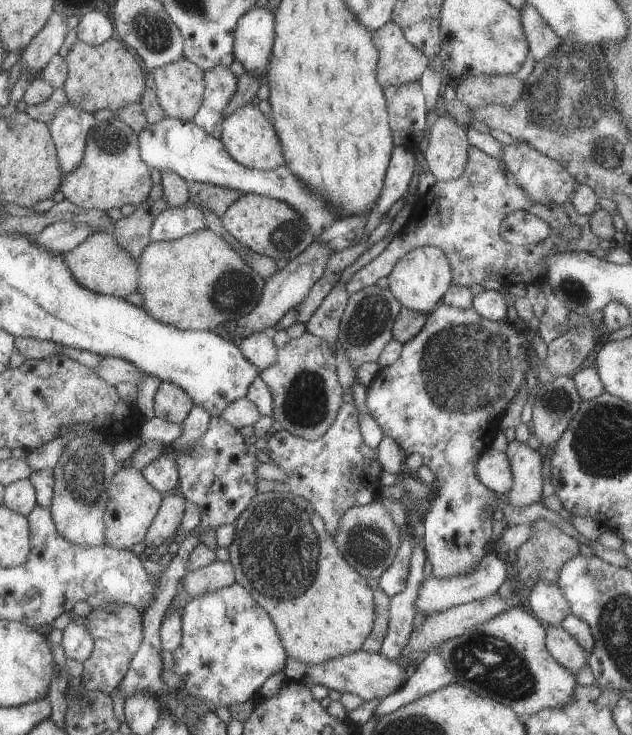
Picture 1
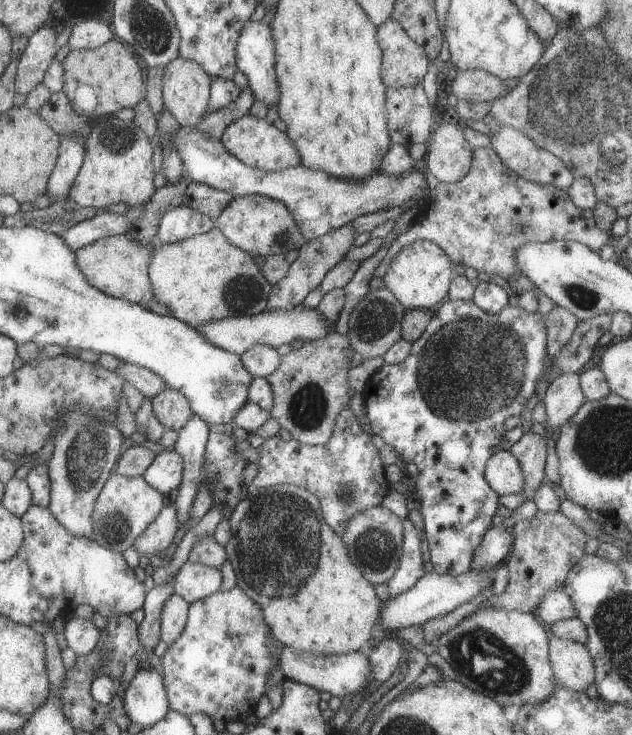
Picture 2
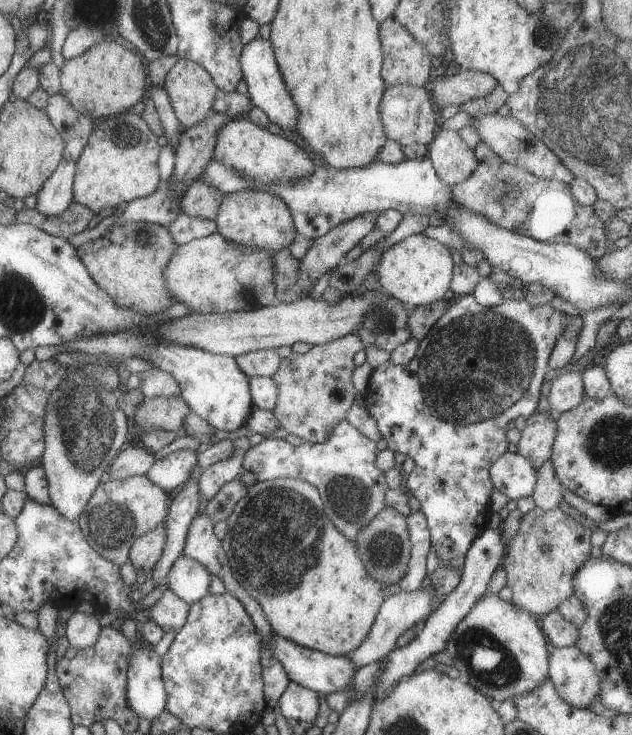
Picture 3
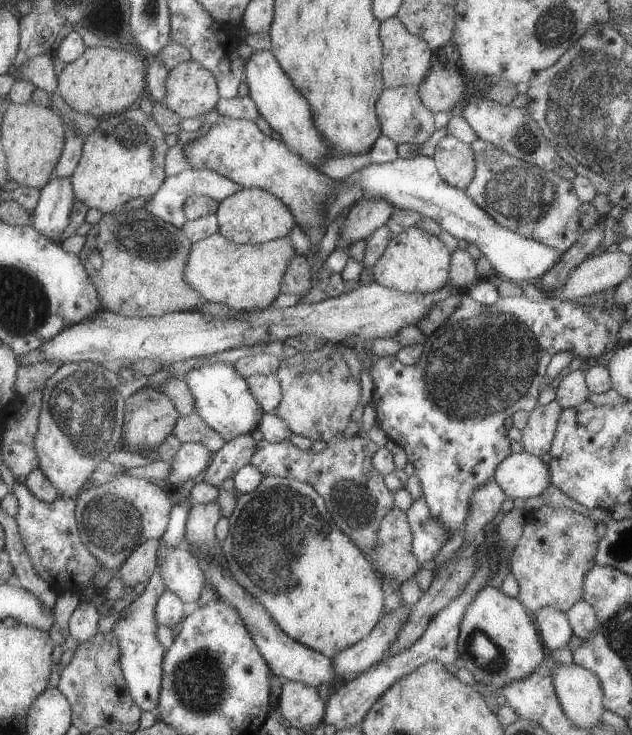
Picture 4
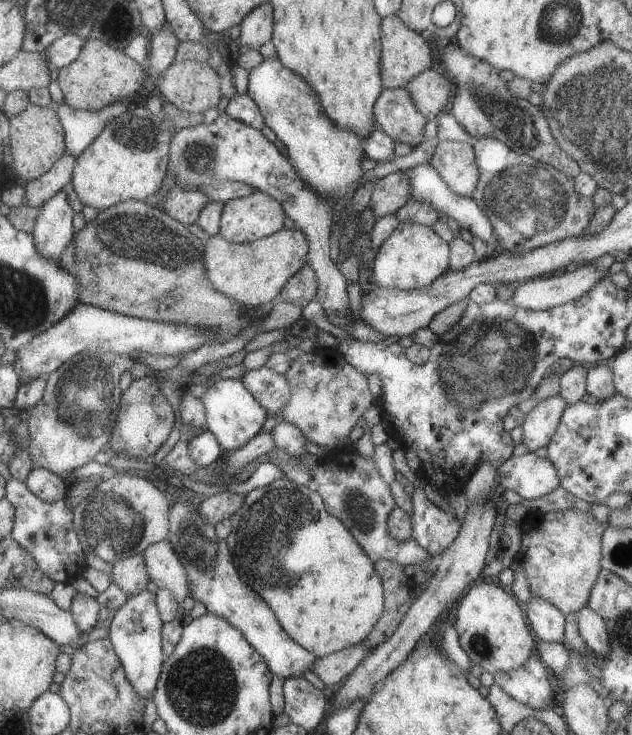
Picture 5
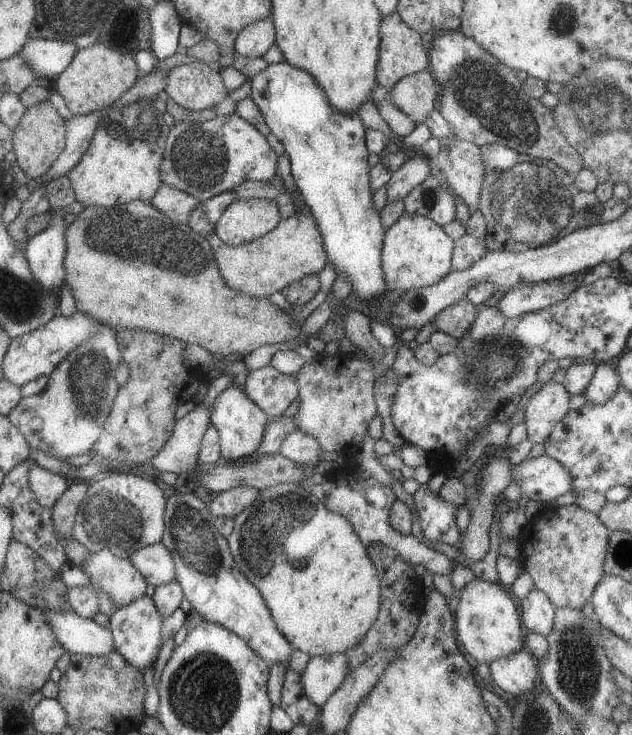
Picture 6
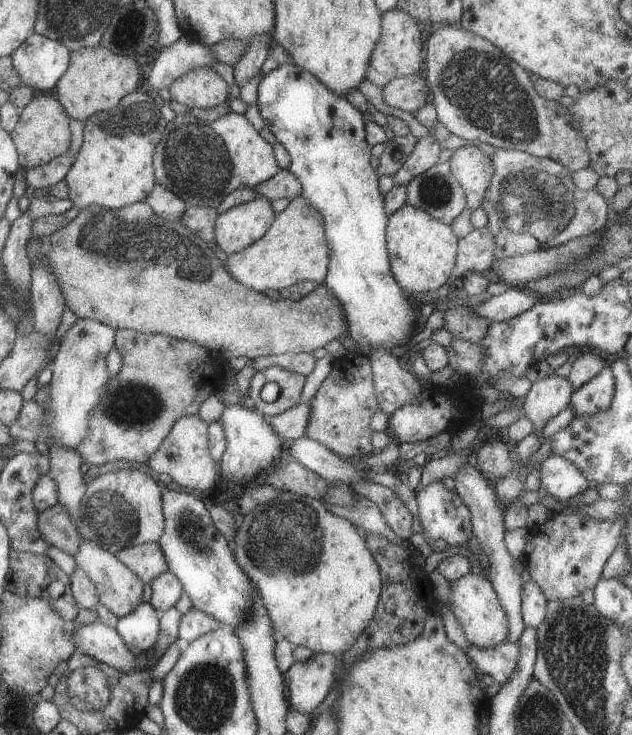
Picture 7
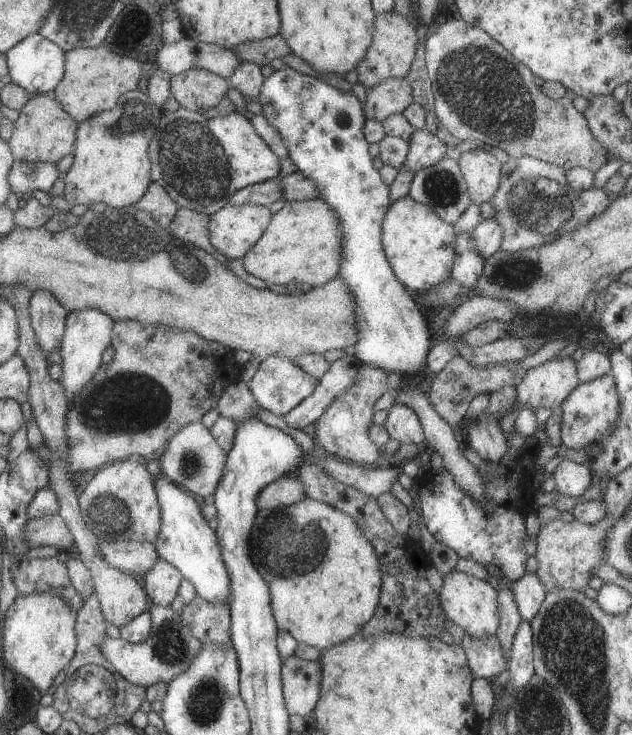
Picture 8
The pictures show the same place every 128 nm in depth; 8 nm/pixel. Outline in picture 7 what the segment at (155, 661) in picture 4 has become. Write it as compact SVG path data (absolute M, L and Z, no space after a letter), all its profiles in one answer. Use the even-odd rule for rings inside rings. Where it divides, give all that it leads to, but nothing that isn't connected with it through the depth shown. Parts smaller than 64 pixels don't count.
M146 598L131 614L118 618L115 630L133 654L150 653L159 638L160 615Z

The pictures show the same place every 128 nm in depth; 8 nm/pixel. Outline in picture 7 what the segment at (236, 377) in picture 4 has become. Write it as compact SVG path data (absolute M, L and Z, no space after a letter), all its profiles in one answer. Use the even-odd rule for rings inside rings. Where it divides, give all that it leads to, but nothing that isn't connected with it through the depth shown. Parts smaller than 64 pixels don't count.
M240 403L225 405L219 422L222 424L227 445L219 464L224 486L242 484L242 482L254 478L261 470L272 466L276 459L286 457L286 444L278 439L270 422L260 412L245 408Z

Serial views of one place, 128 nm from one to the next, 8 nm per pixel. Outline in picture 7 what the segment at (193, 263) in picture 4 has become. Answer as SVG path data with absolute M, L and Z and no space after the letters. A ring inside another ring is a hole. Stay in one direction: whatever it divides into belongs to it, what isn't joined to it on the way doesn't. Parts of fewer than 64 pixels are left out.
M301 195L295 197L286 210L277 214L263 238L228 255L225 268L237 282L260 293L269 289L281 292L303 281L322 285L328 273L329 251L321 215Z

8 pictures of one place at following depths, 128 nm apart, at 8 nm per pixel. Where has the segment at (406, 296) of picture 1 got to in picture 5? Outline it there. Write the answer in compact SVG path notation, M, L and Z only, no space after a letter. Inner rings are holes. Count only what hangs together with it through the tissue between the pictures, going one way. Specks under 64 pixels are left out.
M406 222L378 248L371 268L378 286L412 291L429 286L449 271L449 257L449 244L431 227Z

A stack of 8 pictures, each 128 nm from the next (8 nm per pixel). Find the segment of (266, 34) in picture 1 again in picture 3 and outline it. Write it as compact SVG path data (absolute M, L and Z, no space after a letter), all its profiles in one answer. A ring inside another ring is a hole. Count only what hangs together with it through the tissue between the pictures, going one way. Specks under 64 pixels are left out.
M256 36L251 42L243 45L240 64L244 82L247 84L248 95L254 106L258 106L268 116L269 122L280 126L282 132L286 130L298 132L296 124L298 124L300 110L284 84L284 78L280 74L271 41Z

